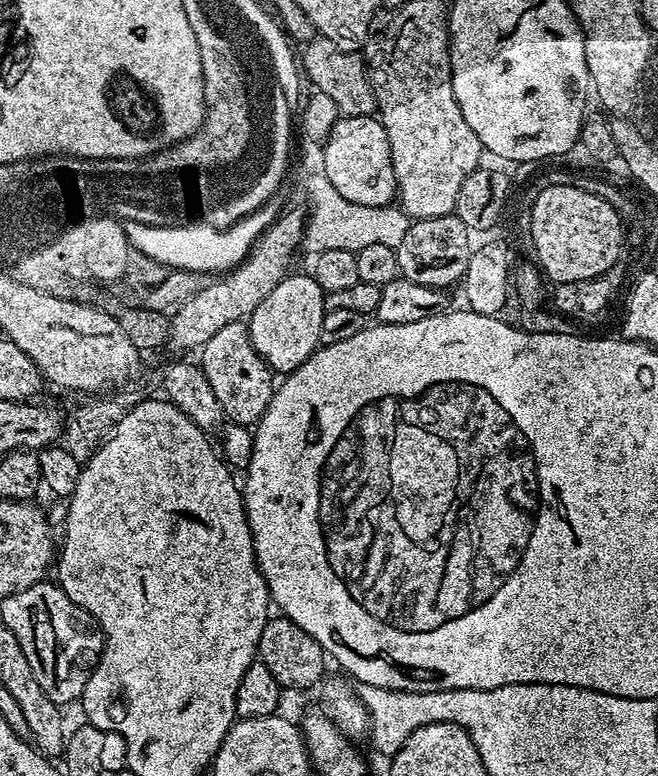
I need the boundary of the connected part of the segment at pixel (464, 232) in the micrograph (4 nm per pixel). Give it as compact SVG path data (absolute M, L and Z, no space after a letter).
M455 214L412 220L402 238L402 246L395 249L400 276L418 286L441 290L448 290L451 284L459 285L474 251L471 238L470 229Z

